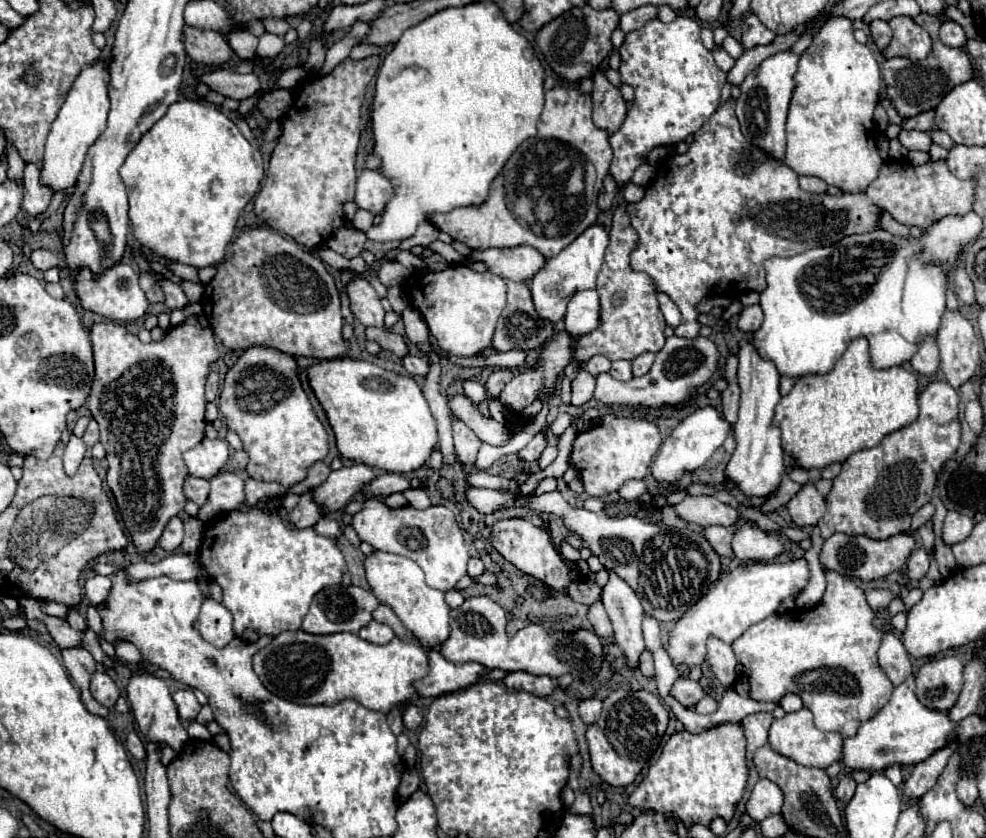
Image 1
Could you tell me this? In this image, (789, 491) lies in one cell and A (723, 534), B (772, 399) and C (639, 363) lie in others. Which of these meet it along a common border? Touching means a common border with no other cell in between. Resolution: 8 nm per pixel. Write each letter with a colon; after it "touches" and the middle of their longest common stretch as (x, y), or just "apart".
A: apart
B: touches (780, 481)
C: apart

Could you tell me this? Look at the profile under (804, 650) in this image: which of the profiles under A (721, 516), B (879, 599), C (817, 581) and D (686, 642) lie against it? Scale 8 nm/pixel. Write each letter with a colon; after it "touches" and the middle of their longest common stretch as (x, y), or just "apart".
A: apart
B: touches (868, 602)
C: touches (822, 596)
D: touches (752, 624)

